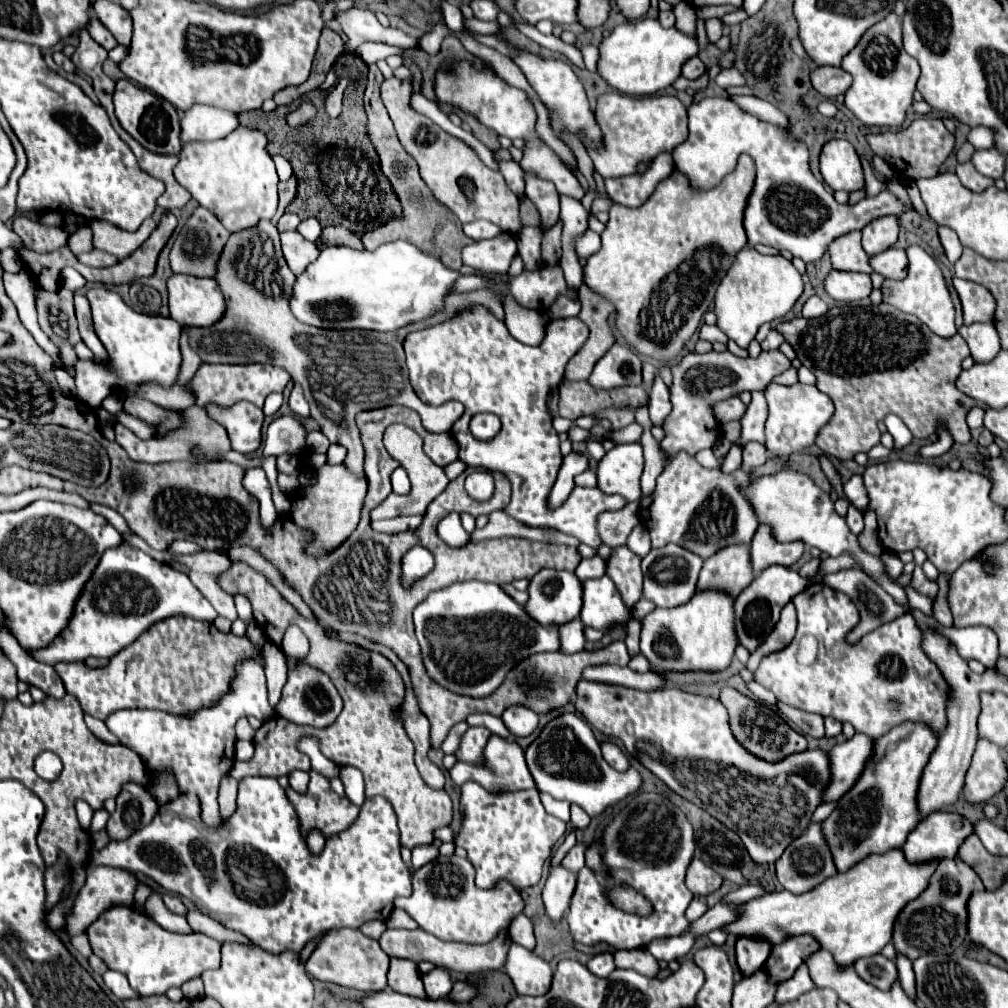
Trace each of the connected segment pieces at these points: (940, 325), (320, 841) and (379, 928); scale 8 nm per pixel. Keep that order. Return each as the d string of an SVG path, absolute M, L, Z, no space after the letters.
M908 246L906 256L908 256L908 276L904 280L884 280L880 286L882 300L902 312L918 316L934 334L944 338L954 336L956 334L954 306L952 306L944 276L940 272L940 266L920 246Z
M312 830L312 832L308 834L308 838L306 838L308 850L310 850L312 854L320 854L322 848L324 848L324 842L326 842L326 838L324 838L318 830Z
M368 922L364 928L360 928L366 936L370 936L370 938L374 938L374 940L378 940L380 936L382 936L382 932L386 930L386 924L384 922Z

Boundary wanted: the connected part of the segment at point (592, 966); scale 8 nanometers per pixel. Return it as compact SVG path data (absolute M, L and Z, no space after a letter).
M604 952L604 954L592 956L592 960L590 960L586 966L588 966L588 970L590 970L594 976L600 976L600 978L610 976L610 972L614 970L612 952Z

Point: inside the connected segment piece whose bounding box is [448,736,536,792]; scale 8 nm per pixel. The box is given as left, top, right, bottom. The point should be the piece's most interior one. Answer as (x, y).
(505, 769)

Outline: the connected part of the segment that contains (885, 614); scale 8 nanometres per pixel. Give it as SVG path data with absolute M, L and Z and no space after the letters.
M842 570L828 574L826 584L830 584L832 590L846 594L860 612L860 622L846 636L848 644L858 642L864 634L906 612L904 608L898 608L898 604L890 600L890 594L884 592L884 588L862 570Z

